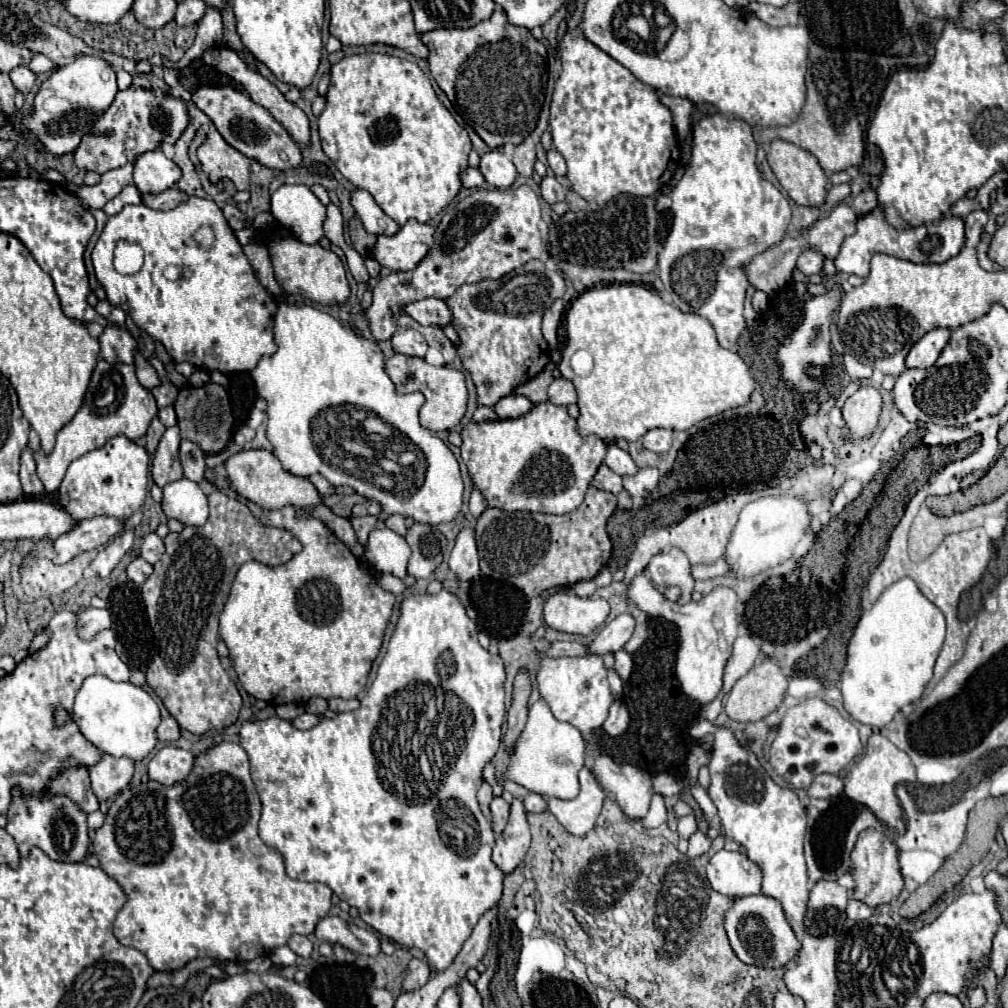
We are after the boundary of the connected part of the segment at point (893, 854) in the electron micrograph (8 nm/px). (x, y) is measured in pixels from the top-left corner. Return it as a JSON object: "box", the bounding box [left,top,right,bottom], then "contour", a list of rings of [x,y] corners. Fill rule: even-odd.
{"box":[851,829,903,909],"contour":[[[877,829],[861,831],[861,835],[851,851],[851,875],[855,881],[853,899],[857,899],[873,909],[883,903],[891,903],[903,889],[897,845],[883,831],[877,831]]]}

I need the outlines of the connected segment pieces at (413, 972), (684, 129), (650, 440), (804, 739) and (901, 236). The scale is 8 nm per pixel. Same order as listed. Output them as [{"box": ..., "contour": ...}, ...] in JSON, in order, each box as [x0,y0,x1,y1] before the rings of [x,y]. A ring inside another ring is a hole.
[{"box":[401,959,431,993],"contour":[[[411,959],[409,967],[407,967],[407,975],[403,979],[403,989],[401,991],[405,993],[405,991],[413,991],[413,989],[423,987],[429,981],[429,975],[431,975],[431,969],[425,961]]]},{"box":[659,95,691,139],"contour":[[[659,95],[659,101],[671,109],[673,113],[673,123],[677,129],[679,139],[685,139],[689,135],[689,117],[691,117],[691,103],[681,97],[669,97],[669,95]]]},{"box":[641,429,673,453],"contour":[[[651,429],[641,437],[641,443],[645,449],[653,453],[665,453],[671,447],[673,431],[671,429]]]},{"box":[769,697,863,789],"contour":[[[813,697],[791,707],[785,713],[777,729],[777,737],[771,745],[769,763],[775,773],[795,789],[809,789],[815,775],[839,775],[857,755],[861,755],[861,751],[863,745],[859,741],[857,727],[851,721],[843,719],[835,707],[819,697]]]},{"box":[833,209,965,277],"contour":[[[875,209],[865,217],[859,217],[857,221],[857,233],[847,237],[841,243],[839,255],[833,259],[837,271],[867,277],[869,275],[869,261],[875,253],[893,255],[899,259],[907,259],[913,263],[943,263],[955,253],[959,253],[965,247],[965,227],[961,217],[945,217],[941,221],[923,223],[919,227],[907,227],[907,229],[895,229],[887,223],[883,209]]]}]

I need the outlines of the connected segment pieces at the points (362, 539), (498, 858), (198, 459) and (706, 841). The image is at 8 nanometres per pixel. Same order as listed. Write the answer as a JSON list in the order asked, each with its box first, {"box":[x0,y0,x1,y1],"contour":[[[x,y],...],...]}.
[{"box":[351,517,377,545],"contour":[[[353,517],[351,519],[351,525],[355,529],[355,537],[359,541],[359,545],[367,545],[367,539],[369,539],[369,533],[375,529],[375,523],[377,523],[377,517]]]},{"box":[493,799,531,873],"contour":[[[513,799],[511,815],[505,831],[497,837],[497,845],[493,849],[495,865],[505,873],[513,873],[525,859],[531,845],[529,823],[525,815],[525,807],[521,799]]]},{"box":[181,441,205,483],"contour":[[[181,441],[181,465],[183,465],[183,473],[187,479],[201,483],[205,479],[205,455],[203,451],[191,443],[191,441]]]},{"box":[687,831,711,857],"contour":[[[695,831],[691,837],[689,837],[689,849],[687,849],[687,857],[699,857],[703,853],[707,853],[711,847],[711,839],[703,833],[703,831]]]}]

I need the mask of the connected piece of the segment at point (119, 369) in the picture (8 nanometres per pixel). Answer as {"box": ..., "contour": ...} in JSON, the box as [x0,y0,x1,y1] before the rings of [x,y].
{"box":[35,359,157,493],"contour":[[[99,359],[85,401],[77,415],[57,433],[55,449],[45,455],[41,449],[35,451],[36,472],[47,493],[55,493],[65,477],[65,471],[71,461],[89,453],[91,449],[99,449],[107,439],[125,433],[129,439],[139,439],[147,433],[151,419],[157,415],[157,403],[153,393],[149,393],[135,375],[135,365],[125,363],[107,363]]]}

